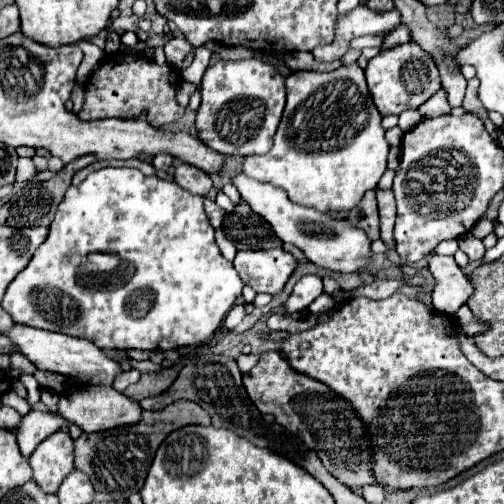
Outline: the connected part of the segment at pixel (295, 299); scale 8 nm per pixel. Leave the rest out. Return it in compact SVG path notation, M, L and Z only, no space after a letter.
M306 275L306 277L302 277L302 279L296 283L296 287L294 287L290 299L286 301L284 309L286 309L288 313L298 313L298 311L302 311L302 309L308 309L308 305L310 305L318 295L322 295L322 293L324 293L324 289L322 289L322 279L316 277L316 275Z

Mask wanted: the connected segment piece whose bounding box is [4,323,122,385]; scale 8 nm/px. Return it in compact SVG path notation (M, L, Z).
M14 325L8 333L4 333L12 345L24 355L28 357L36 369L42 371L54 371L54 373L62 373L66 377L74 377L78 381L84 383L92 383L92 385L112 385L114 377L122 371L120 365L112 359L108 359L92 341L88 339L76 339L70 335L62 335L62 333L52 333L52 331L42 331L36 327L26 327L26 325Z

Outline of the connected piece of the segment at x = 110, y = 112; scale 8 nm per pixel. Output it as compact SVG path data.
M126 55L108 59L86 83L84 87L84 107L78 113L82 121L90 119L106 119L106 117L120 117L120 119L134 119L142 111L148 113L148 123L152 127L162 127L172 123L184 115L184 107L178 105L176 93L178 75L168 65L156 65L144 57Z

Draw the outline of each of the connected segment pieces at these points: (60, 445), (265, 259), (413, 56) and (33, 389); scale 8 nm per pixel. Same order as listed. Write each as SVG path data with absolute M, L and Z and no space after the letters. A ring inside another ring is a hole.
M66 431L44 439L30 457L34 481L46 493L56 493L68 473L74 471L74 443Z
M282 247L270 251L238 251L234 269L244 285L256 293L282 293L286 281L296 269L296 259Z
M416 43L384 49L376 57L372 57L366 67L366 81L368 81L370 95L374 99L374 105L382 115L400 115L406 109L412 109L412 107L416 109L442 87L436 63Z
M22 375L20 377L20 381L26 385L26 389L28 389L28 403L30 405L34 405L34 403L38 403L40 401L40 383L32 377L32 375Z

